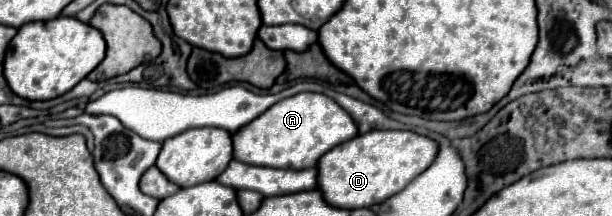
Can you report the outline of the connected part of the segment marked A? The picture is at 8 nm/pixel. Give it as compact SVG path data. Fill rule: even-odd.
M298 93L278 101L258 119L244 125L240 133L232 135L232 145L236 161L248 161L252 165L264 167L308 169L316 167L318 159L326 151L356 135L358 129L352 117L348 117L348 113L344 113L336 101L322 93Z

